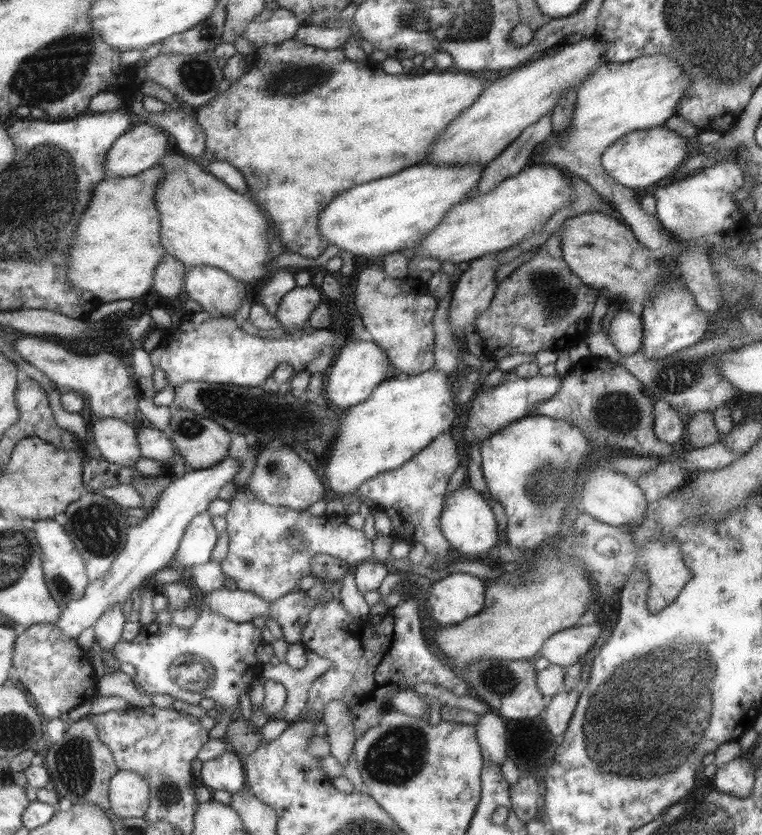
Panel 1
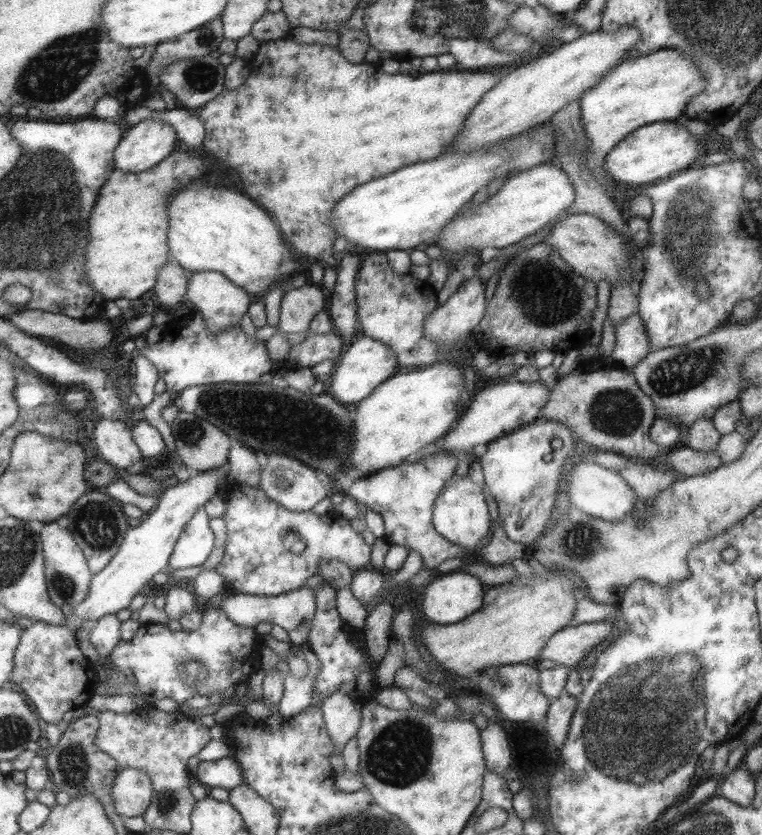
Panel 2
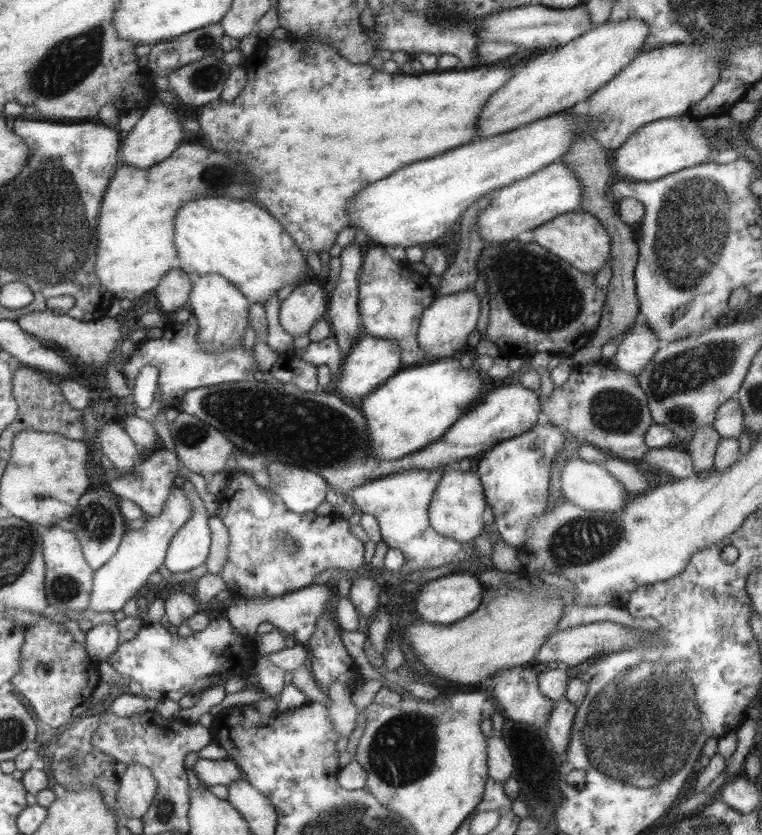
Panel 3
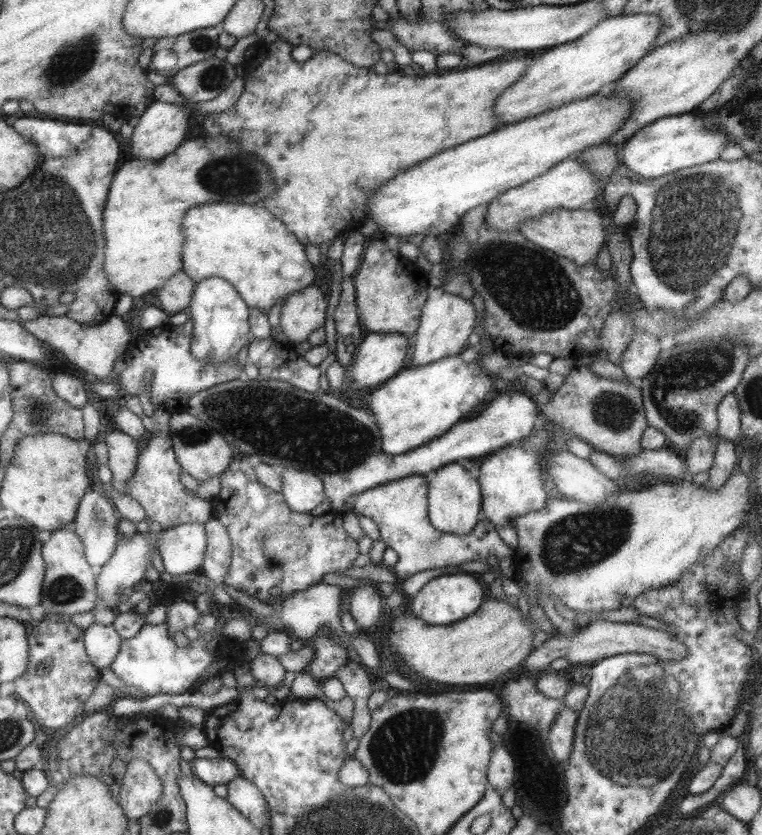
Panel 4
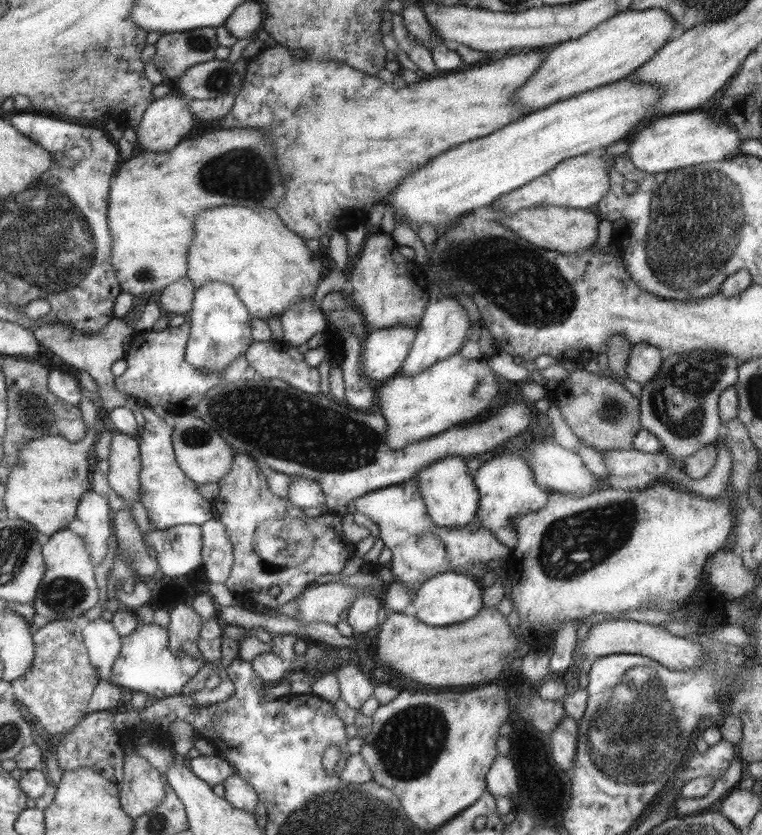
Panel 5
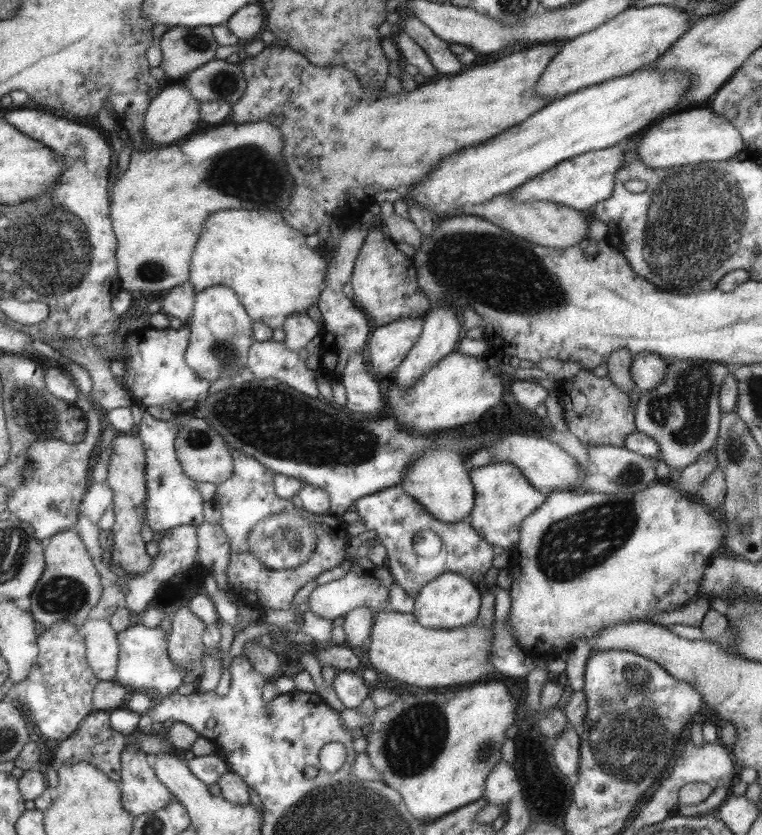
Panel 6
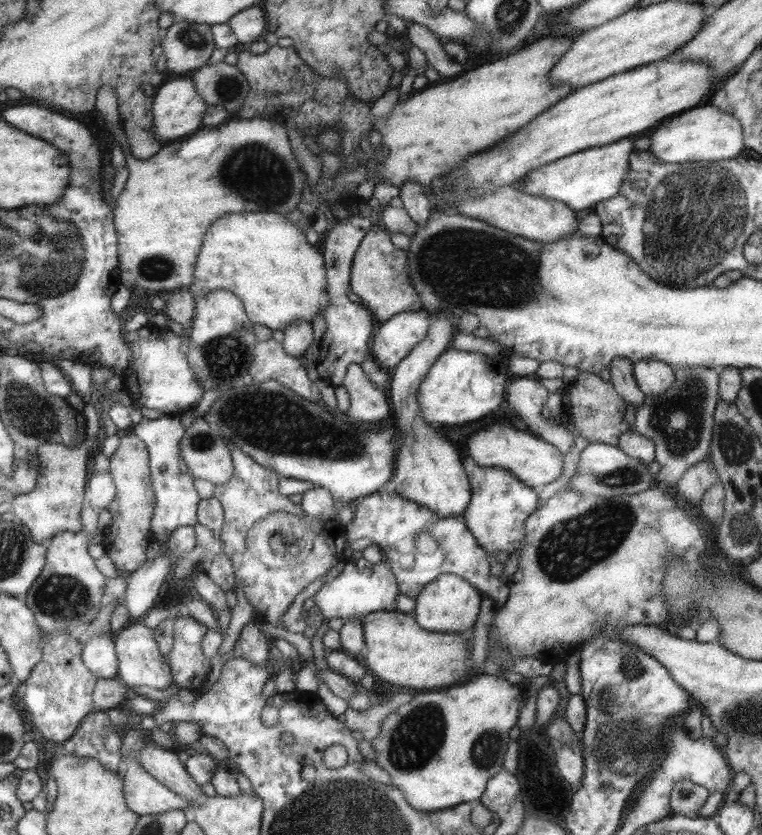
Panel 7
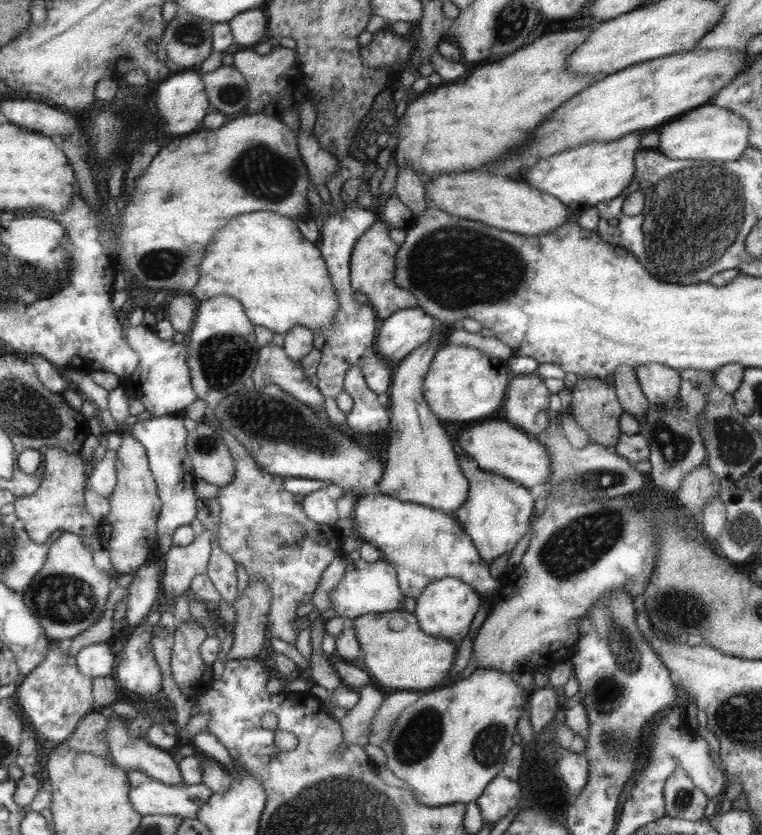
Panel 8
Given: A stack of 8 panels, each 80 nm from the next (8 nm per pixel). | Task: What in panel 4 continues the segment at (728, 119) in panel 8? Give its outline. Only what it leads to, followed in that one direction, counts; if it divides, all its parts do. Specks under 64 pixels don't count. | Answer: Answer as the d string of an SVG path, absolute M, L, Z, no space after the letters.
M679 114L658 118L651 124L643 126L627 139L620 150L619 162L625 165L632 173L643 178L657 178L667 172L680 168L700 165L719 159L719 154L732 143L731 137L726 132L709 130L703 122L701 114Z

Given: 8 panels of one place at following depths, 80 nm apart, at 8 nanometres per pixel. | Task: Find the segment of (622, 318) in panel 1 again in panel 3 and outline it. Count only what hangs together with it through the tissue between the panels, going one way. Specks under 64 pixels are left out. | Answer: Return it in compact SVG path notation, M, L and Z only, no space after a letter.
M638 317L627 329L623 340L619 340L616 353L609 360L621 372L637 375L650 362L660 345L655 333Z

